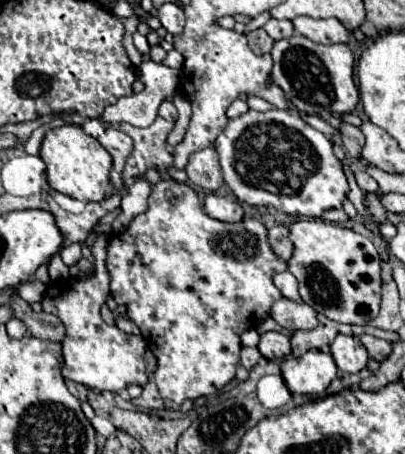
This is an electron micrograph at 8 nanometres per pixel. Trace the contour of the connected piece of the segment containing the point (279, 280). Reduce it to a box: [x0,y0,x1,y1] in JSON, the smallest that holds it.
[274,271,302,303]

